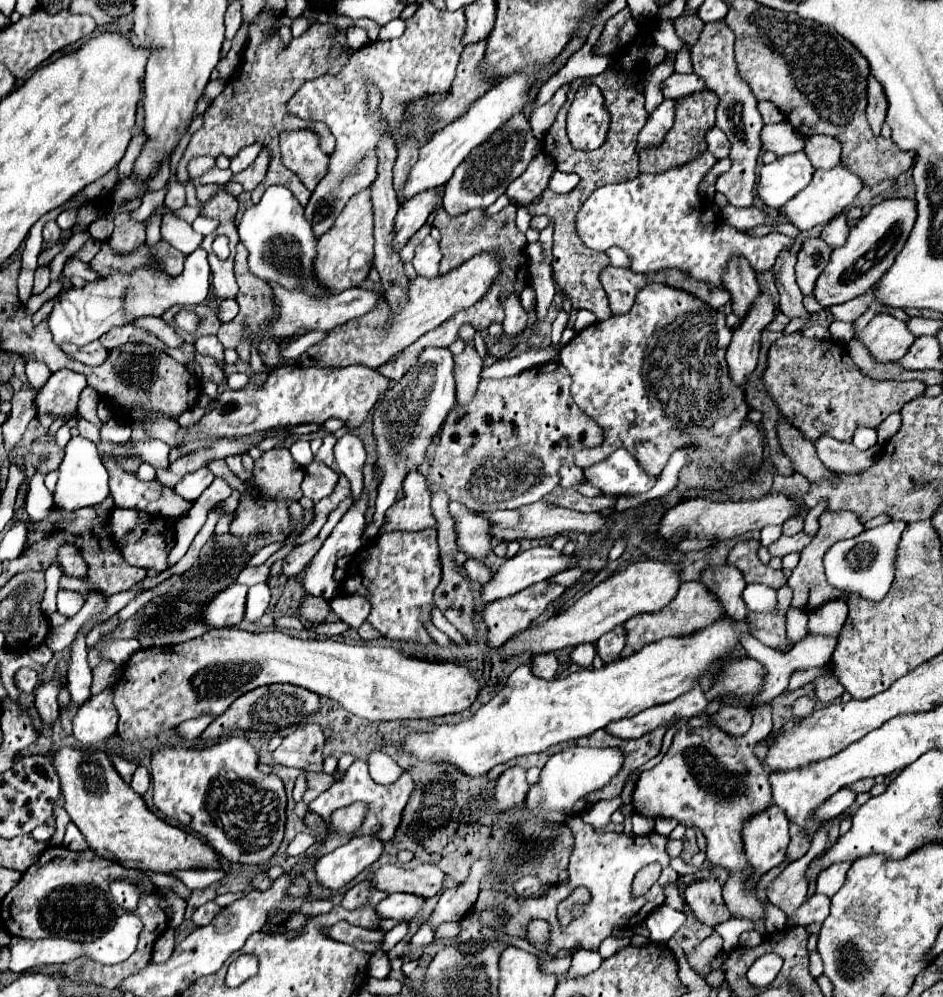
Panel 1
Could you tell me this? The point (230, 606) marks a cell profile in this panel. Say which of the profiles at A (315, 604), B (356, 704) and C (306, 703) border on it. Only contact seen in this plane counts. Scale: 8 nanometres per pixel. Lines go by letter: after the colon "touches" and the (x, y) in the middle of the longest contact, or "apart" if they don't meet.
A: apart
B: touches (221, 627)
C: apart

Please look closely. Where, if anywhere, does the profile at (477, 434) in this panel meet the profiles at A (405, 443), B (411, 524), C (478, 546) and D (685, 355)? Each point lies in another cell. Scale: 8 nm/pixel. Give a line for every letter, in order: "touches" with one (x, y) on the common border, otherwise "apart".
A: touches (447, 417)
B: touches (425, 487)
C: touches (464, 505)
D: touches (582, 410)

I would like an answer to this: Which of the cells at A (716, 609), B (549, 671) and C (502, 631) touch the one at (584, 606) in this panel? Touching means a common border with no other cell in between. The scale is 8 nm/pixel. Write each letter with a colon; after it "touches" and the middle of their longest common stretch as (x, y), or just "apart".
A: touches (654, 610)
B: touches (542, 652)
C: touches (515, 634)

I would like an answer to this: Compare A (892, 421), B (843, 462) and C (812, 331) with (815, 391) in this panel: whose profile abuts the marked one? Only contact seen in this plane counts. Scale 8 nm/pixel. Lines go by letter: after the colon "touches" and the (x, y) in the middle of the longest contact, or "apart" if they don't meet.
A: touches (886, 417)
B: touches (833, 438)
C: touches (814, 338)

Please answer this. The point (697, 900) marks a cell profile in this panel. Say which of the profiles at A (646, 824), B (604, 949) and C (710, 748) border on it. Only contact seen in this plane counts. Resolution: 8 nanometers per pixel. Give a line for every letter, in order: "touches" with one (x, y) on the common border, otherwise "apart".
A: apart
B: apart
C: touches (725, 903)

